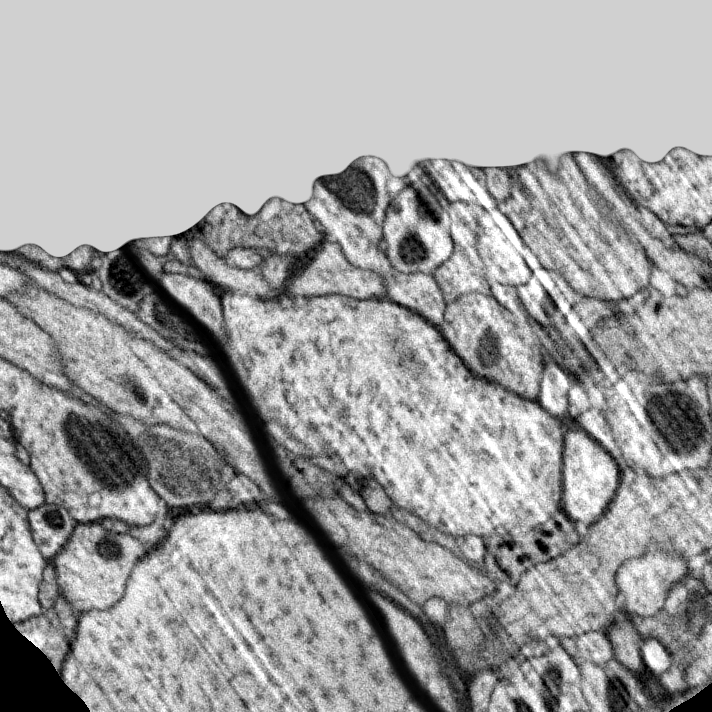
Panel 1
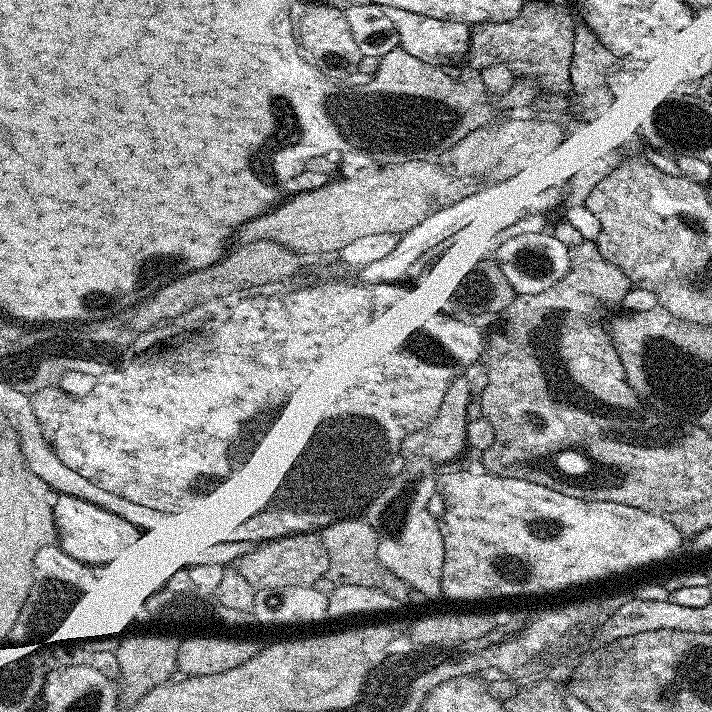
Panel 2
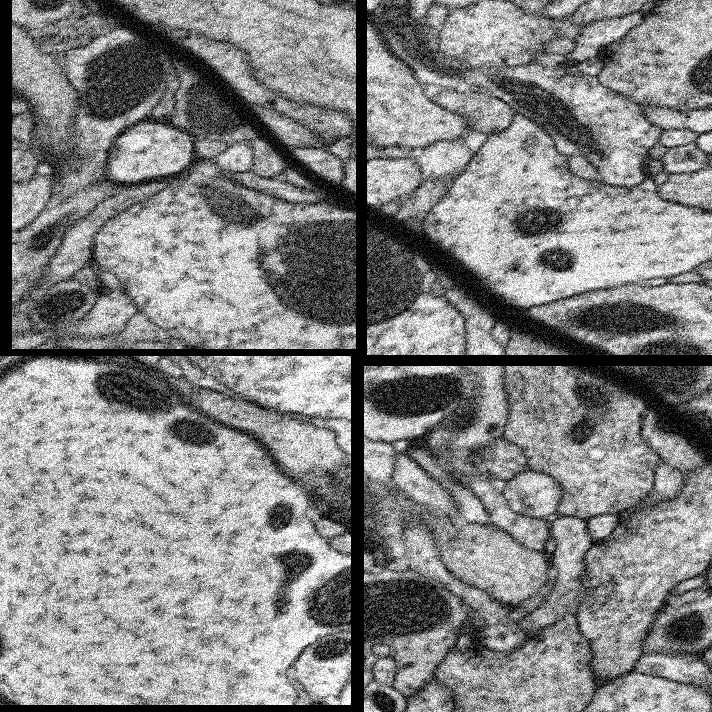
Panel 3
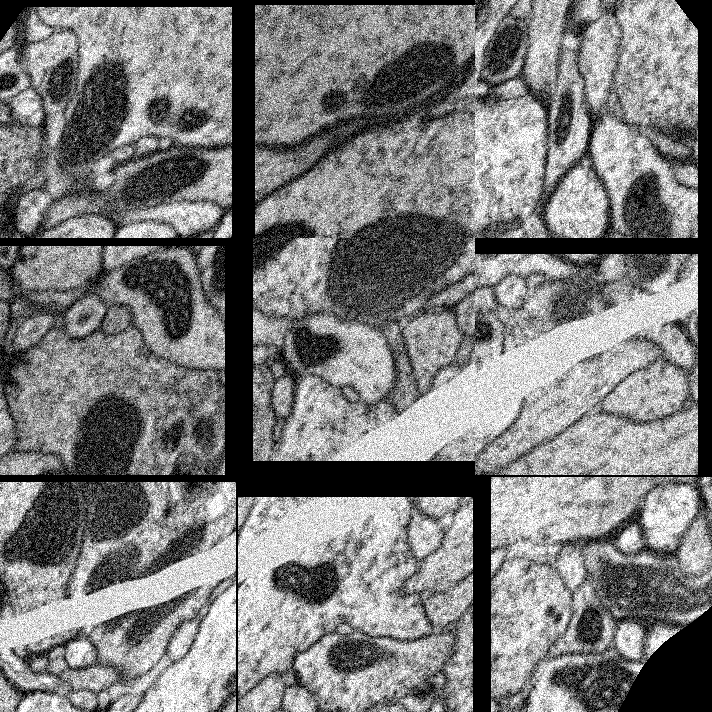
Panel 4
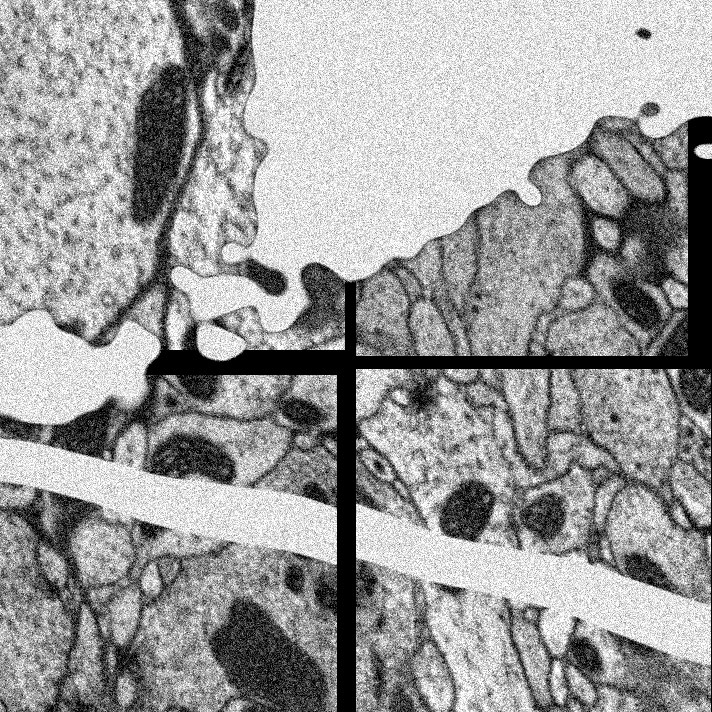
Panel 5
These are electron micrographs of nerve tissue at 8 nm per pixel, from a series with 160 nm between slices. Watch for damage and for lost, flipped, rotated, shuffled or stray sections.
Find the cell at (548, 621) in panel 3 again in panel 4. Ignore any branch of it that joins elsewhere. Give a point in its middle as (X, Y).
(33, 328)

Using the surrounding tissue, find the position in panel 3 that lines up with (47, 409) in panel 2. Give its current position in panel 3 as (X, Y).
(98, 273)

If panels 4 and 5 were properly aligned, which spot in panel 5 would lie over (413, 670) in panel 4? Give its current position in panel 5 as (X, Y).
(599, 472)

